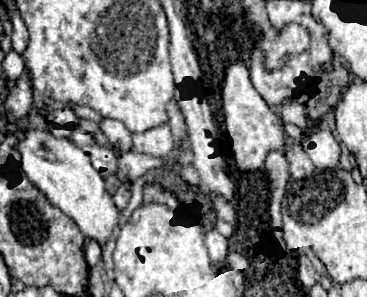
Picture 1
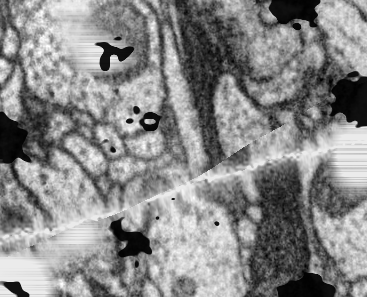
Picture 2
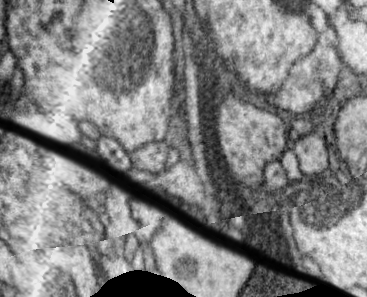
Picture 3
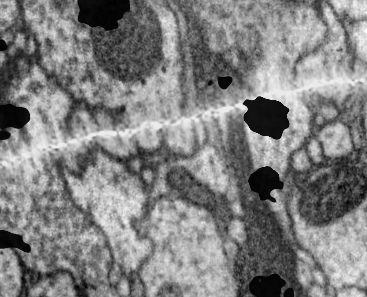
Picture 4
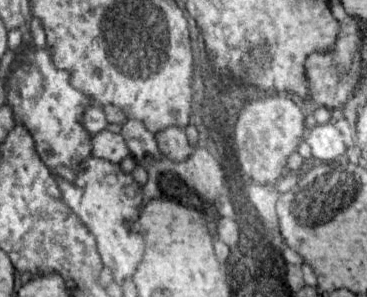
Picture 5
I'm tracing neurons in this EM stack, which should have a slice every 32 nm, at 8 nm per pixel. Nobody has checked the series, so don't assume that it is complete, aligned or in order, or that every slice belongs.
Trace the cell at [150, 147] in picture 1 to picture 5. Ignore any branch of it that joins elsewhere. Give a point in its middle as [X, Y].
[173, 143]

